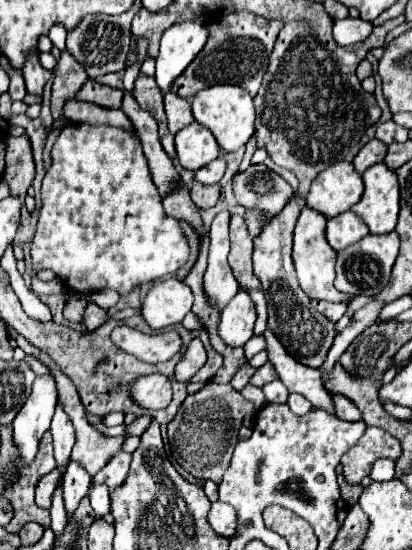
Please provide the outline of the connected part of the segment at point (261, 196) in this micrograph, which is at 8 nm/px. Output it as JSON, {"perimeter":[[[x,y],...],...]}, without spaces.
{"perimeter":[[[265,164],[249,166],[247,172],[235,174],[233,188],[239,204],[247,210],[259,210],[267,218],[277,216],[293,196],[293,188]]]}

